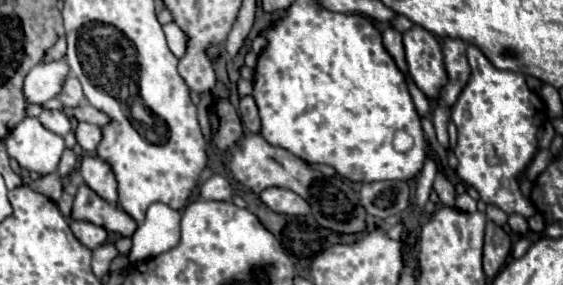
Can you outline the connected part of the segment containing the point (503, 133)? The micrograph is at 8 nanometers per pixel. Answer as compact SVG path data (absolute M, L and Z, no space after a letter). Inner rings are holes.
M472 44L468 46L466 54L472 74L452 108L452 120L458 128L458 144L454 148L458 158L456 174L466 184L474 186L486 204L496 204L508 214L516 212L530 218L536 214L536 210L520 192L518 176L538 152L536 134L546 120L544 102L528 88L520 72L494 68L480 48Z

